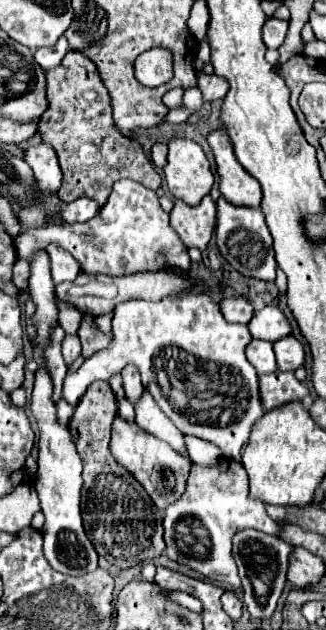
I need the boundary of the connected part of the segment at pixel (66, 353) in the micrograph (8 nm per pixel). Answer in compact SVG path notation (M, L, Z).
M64 336L62 340L62 356L66 364L72 364L80 356L80 340L78 336Z

